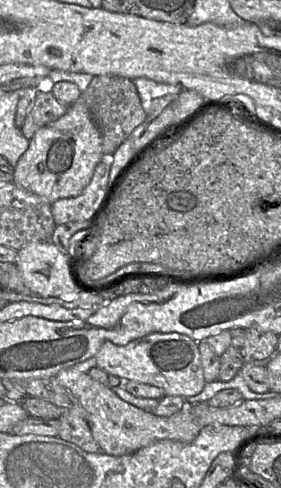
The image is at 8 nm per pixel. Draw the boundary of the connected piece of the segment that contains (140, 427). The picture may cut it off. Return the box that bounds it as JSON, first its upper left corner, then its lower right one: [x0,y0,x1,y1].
[55,367,201,457]

